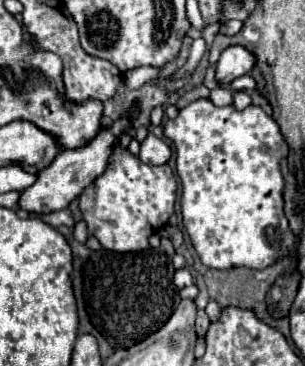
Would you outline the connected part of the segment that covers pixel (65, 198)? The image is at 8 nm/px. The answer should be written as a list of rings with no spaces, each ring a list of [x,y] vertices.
[[[116,120],[112,126],[104,128],[84,148],[78,148],[78,150],[62,150],[48,168],[44,168],[44,170],[40,170],[36,174],[36,182],[32,186],[28,186],[26,190],[20,192],[18,208],[20,210],[26,210],[30,214],[48,214],[48,212],[56,212],[56,210],[68,208],[72,204],[72,200],[76,200],[82,194],[82,190],[94,178],[98,178],[106,170],[108,160],[110,160],[110,154],[112,154],[112,148],[114,148],[116,140],[122,136],[122,132],[126,132],[126,130],[128,130],[128,120]]]

